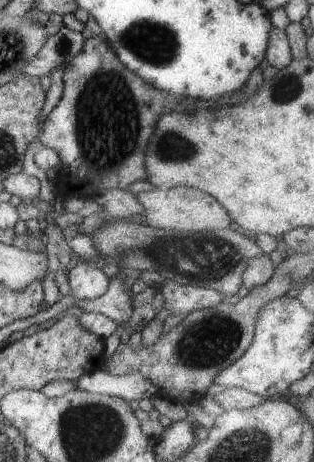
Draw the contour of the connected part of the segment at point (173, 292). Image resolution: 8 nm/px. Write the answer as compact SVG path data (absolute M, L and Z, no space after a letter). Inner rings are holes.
M174 280L164 281L159 290L164 296L164 303L155 318L161 322L173 315L184 318L192 312L217 306L228 298L216 290L184 285Z

